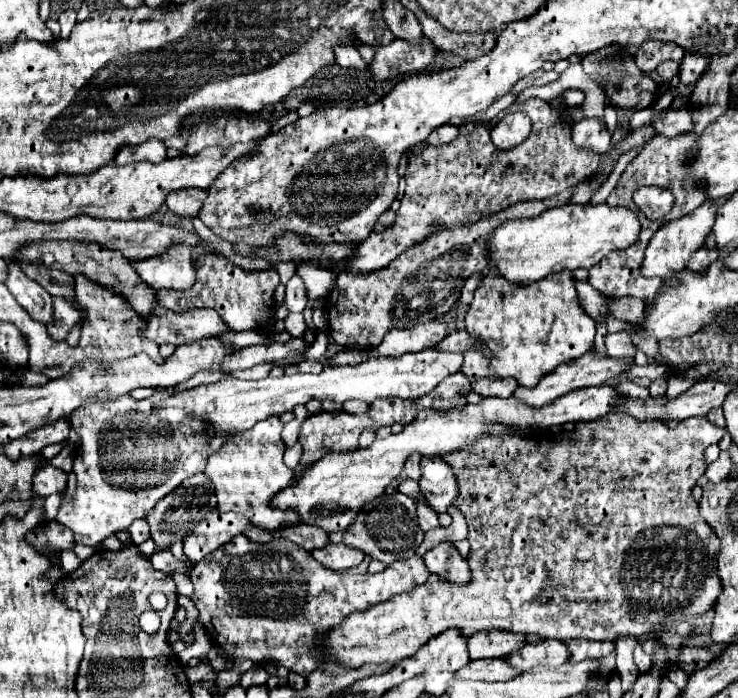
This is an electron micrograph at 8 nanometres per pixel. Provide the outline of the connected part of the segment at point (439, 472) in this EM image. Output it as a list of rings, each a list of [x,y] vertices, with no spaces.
[[[422,457],[420,471],[422,477],[418,485],[426,503],[436,513],[446,513],[448,507],[458,499],[458,485],[450,473],[450,465],[440,457]]]

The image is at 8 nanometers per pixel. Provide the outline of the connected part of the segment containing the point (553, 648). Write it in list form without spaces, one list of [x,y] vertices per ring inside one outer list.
[[[540,641],[532,645],[524,645],[522,649],[510,653],[506,661],[510,667],[526,671],[536,665],[546,665],[546,667],[560,667],[562,663],[568,661],[568,649],[562,641]]]

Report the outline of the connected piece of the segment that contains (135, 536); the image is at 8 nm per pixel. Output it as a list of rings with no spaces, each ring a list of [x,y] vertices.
[[[136,519],[136,521],[130,525],[128,533],[130,533],[130,539],[132,539],[136,545],[140,545],[140,543],[144,543],[144,541],[150,537],[150,527],[148,527],[146,519]]]

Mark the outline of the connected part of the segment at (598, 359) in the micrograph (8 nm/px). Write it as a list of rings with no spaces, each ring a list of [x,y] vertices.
[[[586,353],[584,357],[578,357],[570,363],[562,363],[558,365],[554,371],[550,371],[548,375],[544,375],[536,387],[532,389],[526,389],[526,387],[516,387],[514,391],[514,397],[534,409],[540,409],[552,401],[556,401],[558,397],[570,393],[570,391],[576,391],[576,389],[582,389],[582,387],[592,387],[592,385],[604,385],[608,381],[614,381],[618,379],[620,373],[624,373],[626,369],[630,369],[632,363],[628,361],[622,361],[622,359],[612,359],[612,357],[602,357],[600,353]]]

